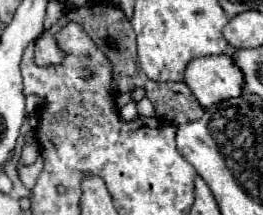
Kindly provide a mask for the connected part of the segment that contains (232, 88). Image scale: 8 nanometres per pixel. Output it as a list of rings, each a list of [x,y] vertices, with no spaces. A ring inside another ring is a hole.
[[[207,55],[187,63],[185,83],[203,107],[211,107],[213,103],[241,95],[243,73],[229,55]]]

